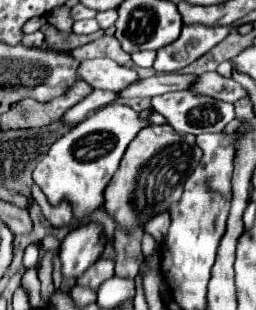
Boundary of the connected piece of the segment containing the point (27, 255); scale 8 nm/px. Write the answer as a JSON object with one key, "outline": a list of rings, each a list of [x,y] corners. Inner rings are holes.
{"outline":[[[30,244],[24,252],[23,264],[25,268],[36,267],[39,257],[39,248],[37,244]]]}

